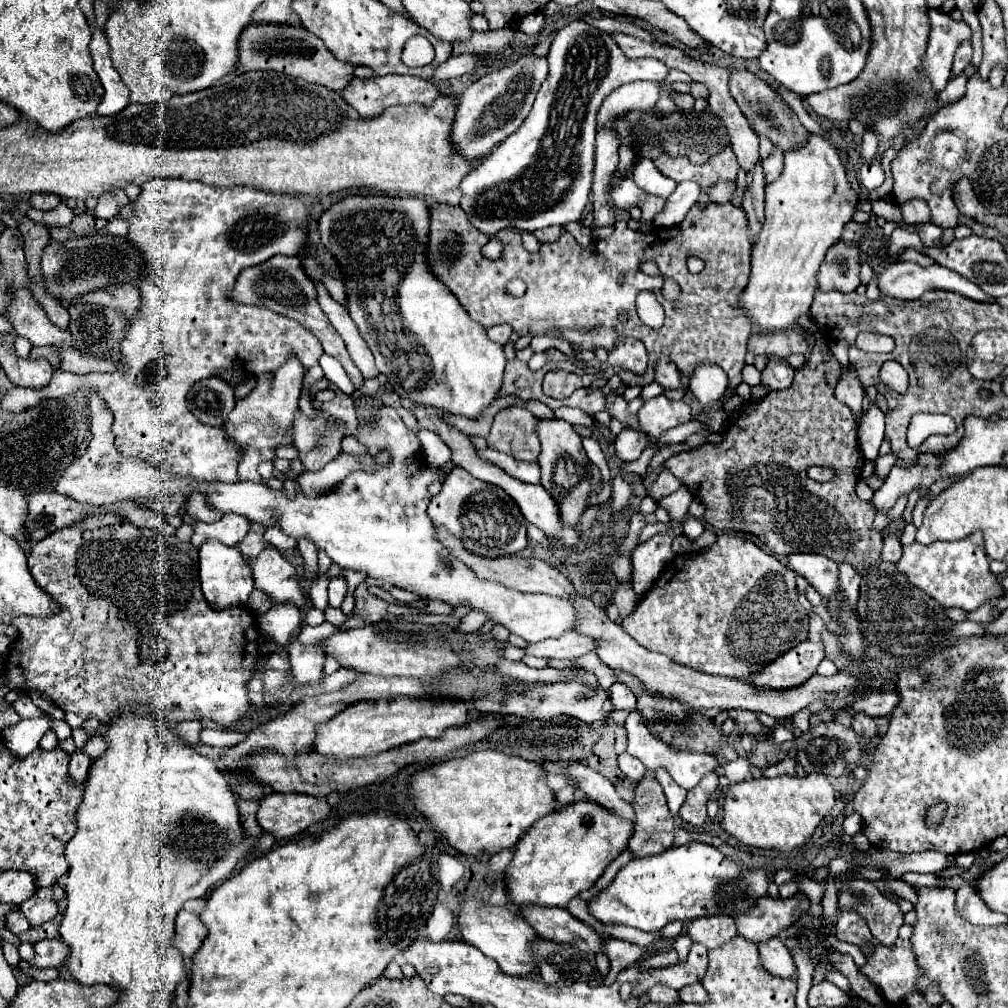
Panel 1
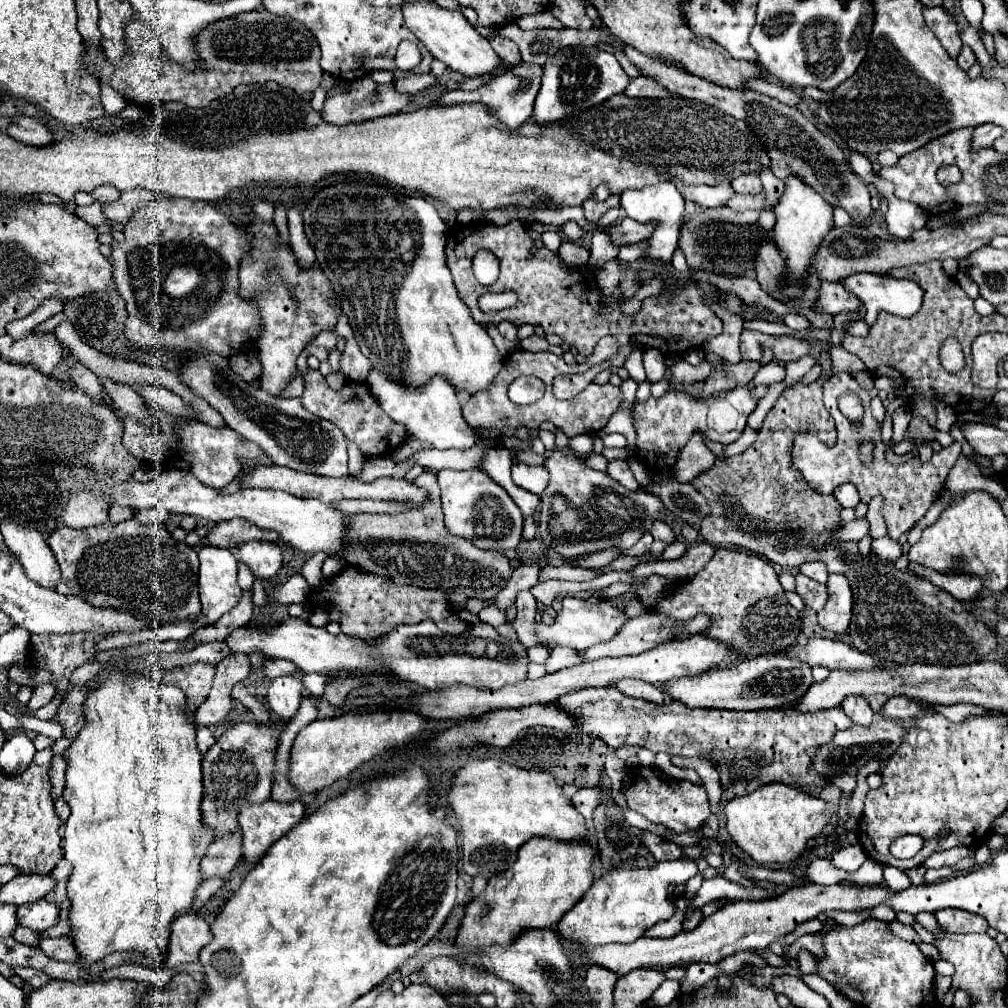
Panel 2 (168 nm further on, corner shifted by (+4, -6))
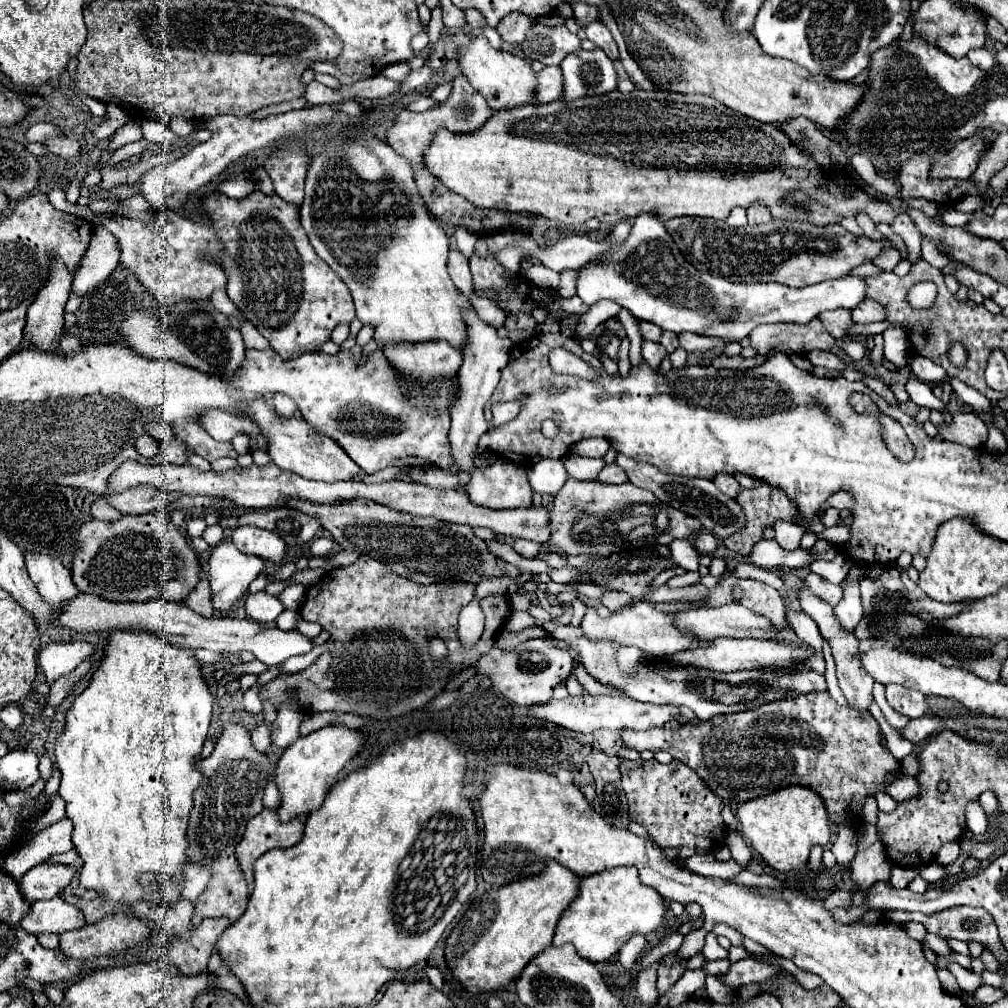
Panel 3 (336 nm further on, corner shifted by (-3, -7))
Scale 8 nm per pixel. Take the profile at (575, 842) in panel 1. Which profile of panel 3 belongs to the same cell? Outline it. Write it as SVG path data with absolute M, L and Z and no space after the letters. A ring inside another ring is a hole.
M545 861L545 869L539 875L485 893L475 907L467 911L469 917L463 915L447 937L445 959L455 979L469 991L501 989L513 981L531 957L551 945L563 909L567 909L575 893L579 893L579 881L581 879L569 873L569 869L563 869L563 865Z

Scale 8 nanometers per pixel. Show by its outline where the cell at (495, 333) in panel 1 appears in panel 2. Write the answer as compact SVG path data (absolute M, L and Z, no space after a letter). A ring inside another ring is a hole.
M502 320L502 322L498 322L498 330L500 330L500 334L502 334L506 340L518 342L518 326L512 324L510 320Z

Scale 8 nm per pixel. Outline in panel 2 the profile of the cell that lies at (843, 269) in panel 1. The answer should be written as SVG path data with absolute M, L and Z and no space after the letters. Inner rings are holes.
M822 282L818 288L818 300L816 308L826 314L842 314L842 312L858 312L860 310L860 300L852 296L850 292L844 292L838 282Z

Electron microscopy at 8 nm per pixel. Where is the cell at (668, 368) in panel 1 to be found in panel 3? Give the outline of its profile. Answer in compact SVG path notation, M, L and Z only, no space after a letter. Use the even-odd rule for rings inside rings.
M643 339L641 349L643 349L643 359L645 359L645 363L647 363L651 369L659 369L663 357L667 355L665 347L663 347L661 343L653 343L653 341L645 341L645 339Z

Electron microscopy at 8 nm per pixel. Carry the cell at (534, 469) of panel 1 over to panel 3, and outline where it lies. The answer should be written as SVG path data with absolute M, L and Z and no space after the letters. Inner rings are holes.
M541 459L527 469L531 489L541 495L555 495L567 481L567 471L561 459Z

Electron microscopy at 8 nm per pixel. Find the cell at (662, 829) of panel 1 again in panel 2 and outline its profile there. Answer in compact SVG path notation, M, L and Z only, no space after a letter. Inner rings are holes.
M628 766L626 776L622 778L620 792L624 794L629 808L640 812L654 824L666 826L674 834L696 830L710 816L710 804L708 804L704 786L696 786L684 780L674 780L666 776L664 772L648 768L648 766Z

